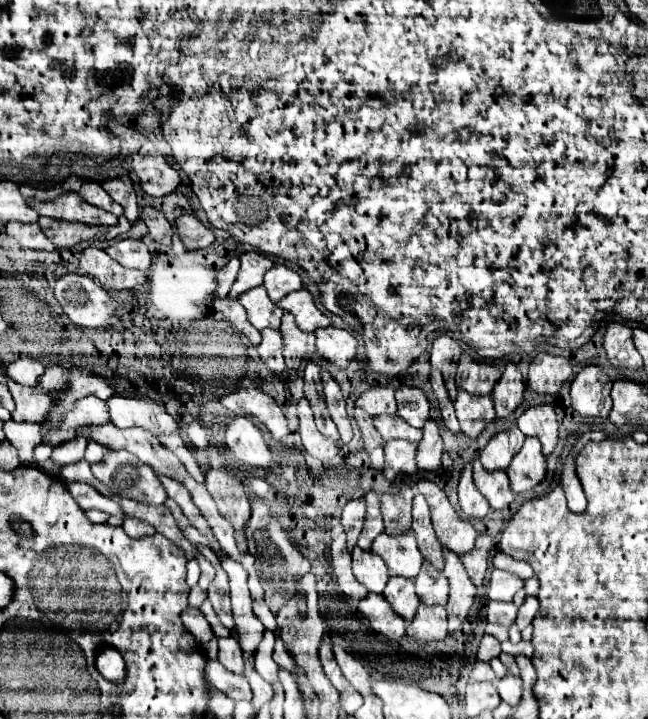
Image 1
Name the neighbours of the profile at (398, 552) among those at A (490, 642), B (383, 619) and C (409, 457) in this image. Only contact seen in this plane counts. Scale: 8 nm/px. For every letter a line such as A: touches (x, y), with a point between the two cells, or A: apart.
A: apart
B: apart
C: apart

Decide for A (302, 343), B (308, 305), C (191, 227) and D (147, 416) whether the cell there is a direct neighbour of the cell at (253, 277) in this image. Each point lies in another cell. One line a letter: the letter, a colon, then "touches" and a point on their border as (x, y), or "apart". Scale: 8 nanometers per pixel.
A: apart
B: apart
C: apart
D: apart

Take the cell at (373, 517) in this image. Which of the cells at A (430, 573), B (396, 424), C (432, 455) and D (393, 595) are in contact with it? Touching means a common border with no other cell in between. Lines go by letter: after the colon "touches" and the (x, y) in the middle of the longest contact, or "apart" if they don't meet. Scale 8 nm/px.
A: apart
B: apart
C: apart
D: apart

